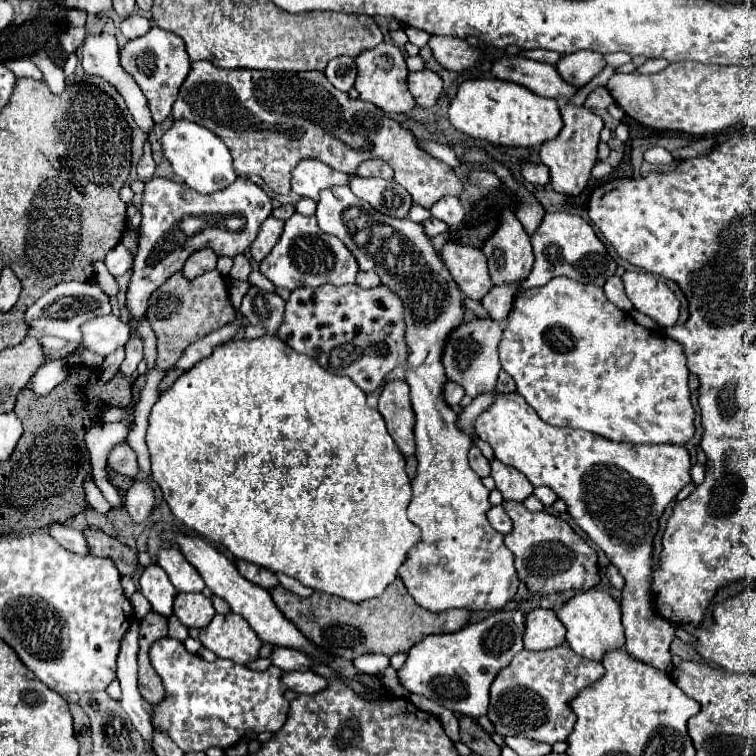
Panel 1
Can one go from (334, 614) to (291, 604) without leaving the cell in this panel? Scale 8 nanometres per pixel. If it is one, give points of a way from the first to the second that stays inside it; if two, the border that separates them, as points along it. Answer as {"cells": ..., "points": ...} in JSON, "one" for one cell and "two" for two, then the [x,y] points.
{"cells":"one","points":[[312,609]]}

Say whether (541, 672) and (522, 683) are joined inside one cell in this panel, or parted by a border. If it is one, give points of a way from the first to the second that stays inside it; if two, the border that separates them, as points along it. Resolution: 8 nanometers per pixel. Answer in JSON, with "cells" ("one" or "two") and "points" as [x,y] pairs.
{"cells":"one","points":[[531,674]]}

